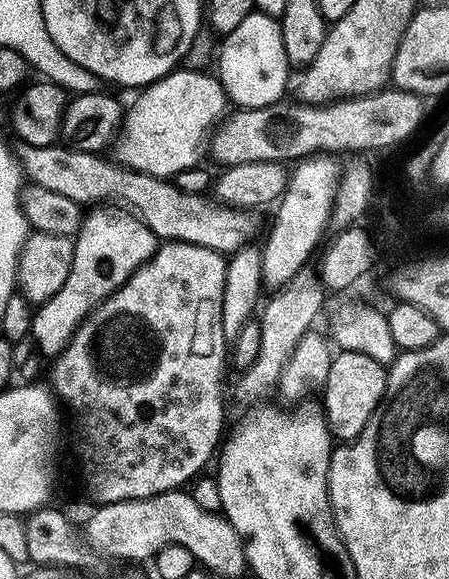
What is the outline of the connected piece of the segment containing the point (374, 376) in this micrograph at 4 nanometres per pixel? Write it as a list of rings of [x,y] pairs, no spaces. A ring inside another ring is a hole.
[[[340,351],[333,356],[330,371],[322,386],[324,392],[322,408],[328,421],[328,429],[337,442],[355,441],[362,427],[366,427],[366,423],[380,405],[387,382],[388,374],[385,366],[370,359],[370,355],[362,355],[358,351]]]

